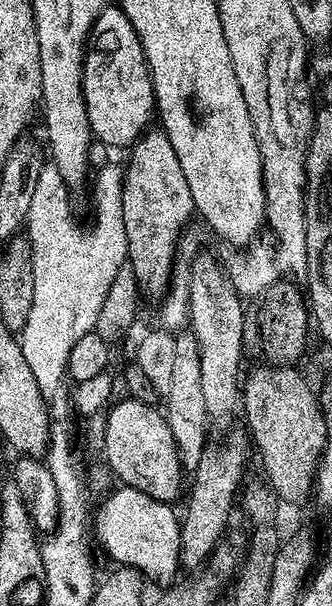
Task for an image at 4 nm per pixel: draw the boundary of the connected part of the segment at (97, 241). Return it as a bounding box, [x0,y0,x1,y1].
[20,163,128,405]

